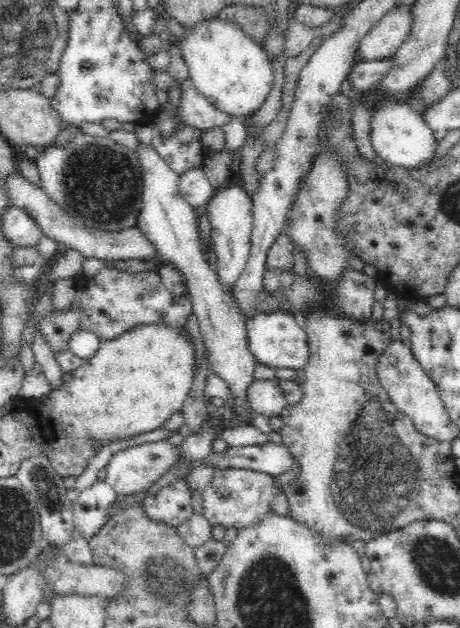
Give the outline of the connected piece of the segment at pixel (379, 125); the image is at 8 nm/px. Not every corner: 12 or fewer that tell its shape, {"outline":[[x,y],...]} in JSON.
{"outline":[[404,98],[378,101],[370,140],[389,165],[419,169],[439,141]]}

